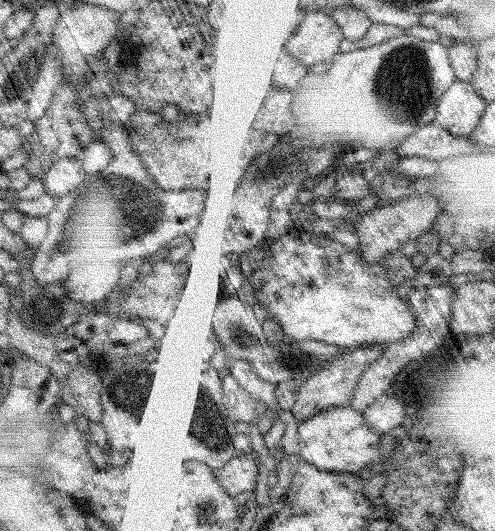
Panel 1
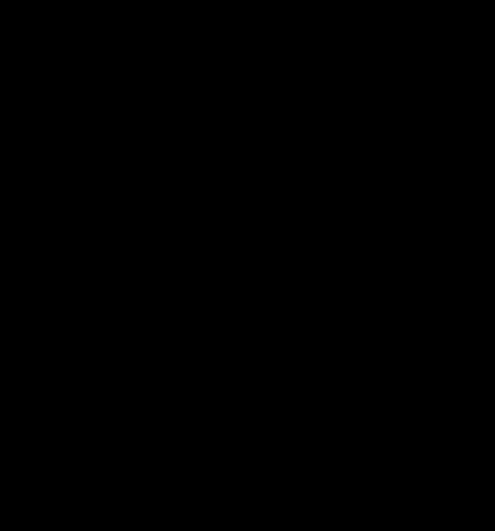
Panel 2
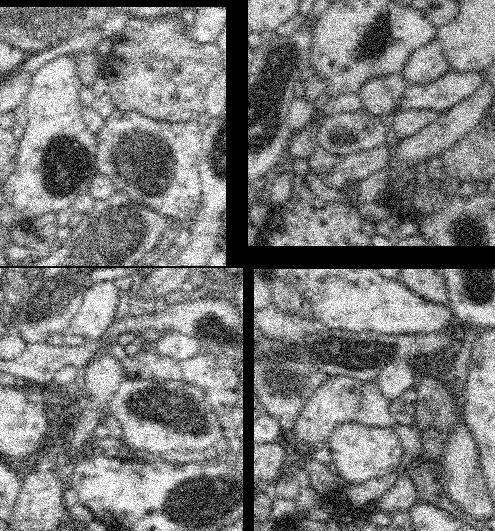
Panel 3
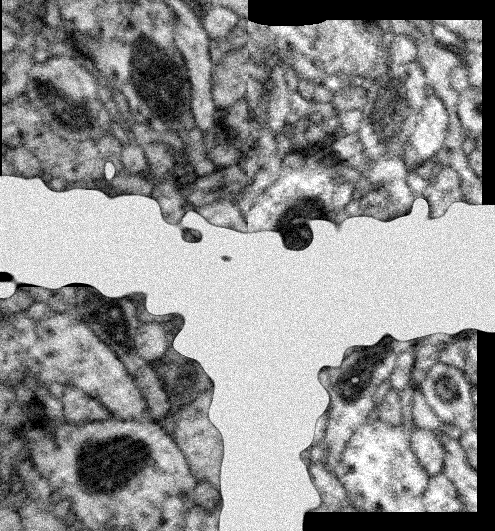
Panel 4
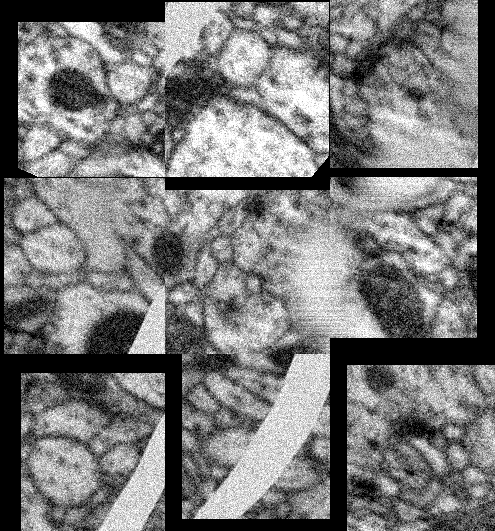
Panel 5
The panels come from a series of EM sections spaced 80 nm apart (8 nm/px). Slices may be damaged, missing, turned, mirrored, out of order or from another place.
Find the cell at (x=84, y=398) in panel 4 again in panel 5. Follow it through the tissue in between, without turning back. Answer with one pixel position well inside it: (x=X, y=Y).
(x=243, y=53)

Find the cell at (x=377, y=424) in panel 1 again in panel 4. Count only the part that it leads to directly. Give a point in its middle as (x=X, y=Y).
(x=150, y=342)

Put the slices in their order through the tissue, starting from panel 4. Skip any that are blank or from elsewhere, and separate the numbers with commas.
4, 3, 5, 1

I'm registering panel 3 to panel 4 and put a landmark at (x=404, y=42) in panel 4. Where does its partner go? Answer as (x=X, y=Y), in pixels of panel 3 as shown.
(x=2, y=354)

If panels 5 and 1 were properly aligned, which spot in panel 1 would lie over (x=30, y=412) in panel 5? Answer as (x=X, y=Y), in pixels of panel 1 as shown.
(x=280, y=414)

